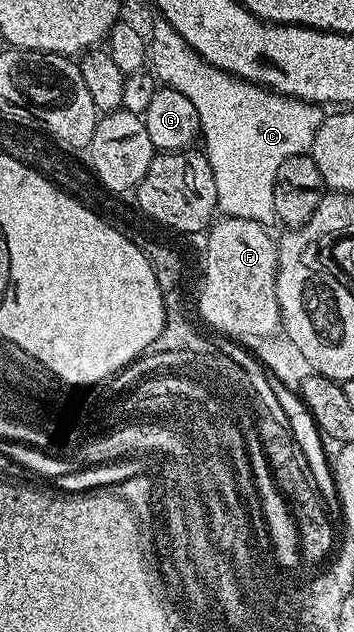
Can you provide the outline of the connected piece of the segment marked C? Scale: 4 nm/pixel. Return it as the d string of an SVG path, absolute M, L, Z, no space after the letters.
M157 19L153 30L148 30L147 37L148 64L151 66L152 76L162 86L187 95L187 99L191 99L195 106L195 115L199 115L200 136L203 141L205 137L203 152L211 163L211 175L215 175L218 210L226 217L251 219L268 226L275 218L275 171L279 171L283 159L310 152L323 118L322 106L285 97L261 85L244 81L242 77L233 77L227 71L207 63L207 59L200 57L183 39L183 35L179 35L179 31L175 31L175 27L171 27L171 23L163 19Z

